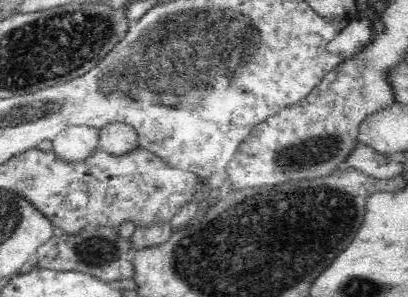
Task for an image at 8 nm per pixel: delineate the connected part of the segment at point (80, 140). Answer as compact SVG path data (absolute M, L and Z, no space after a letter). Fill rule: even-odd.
M83 125L66 127L53 142L53 152L68 163L80 163L88 159L99 147L100 129Z

